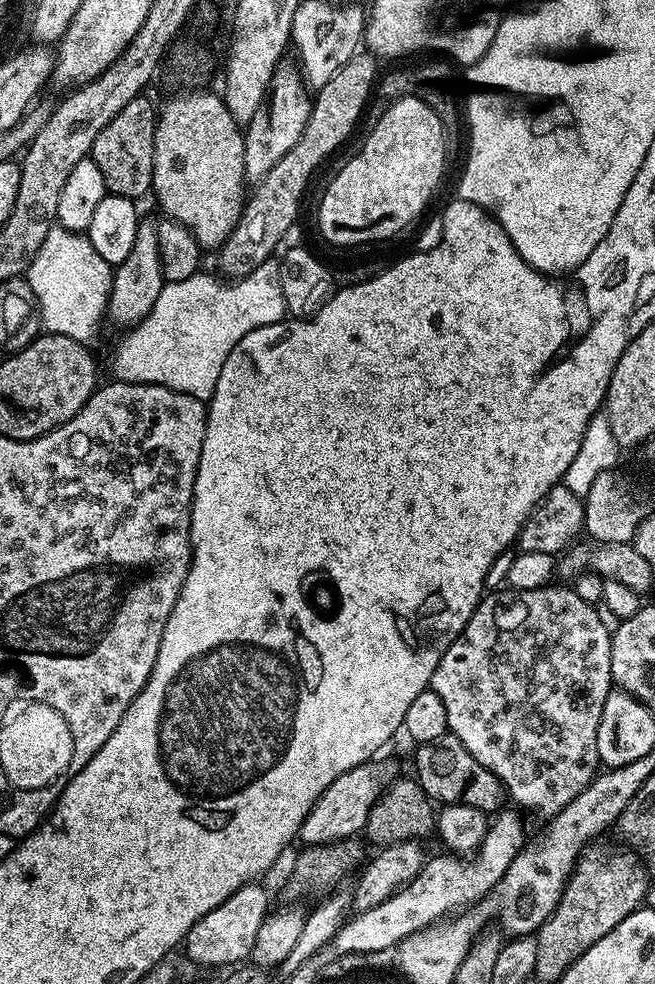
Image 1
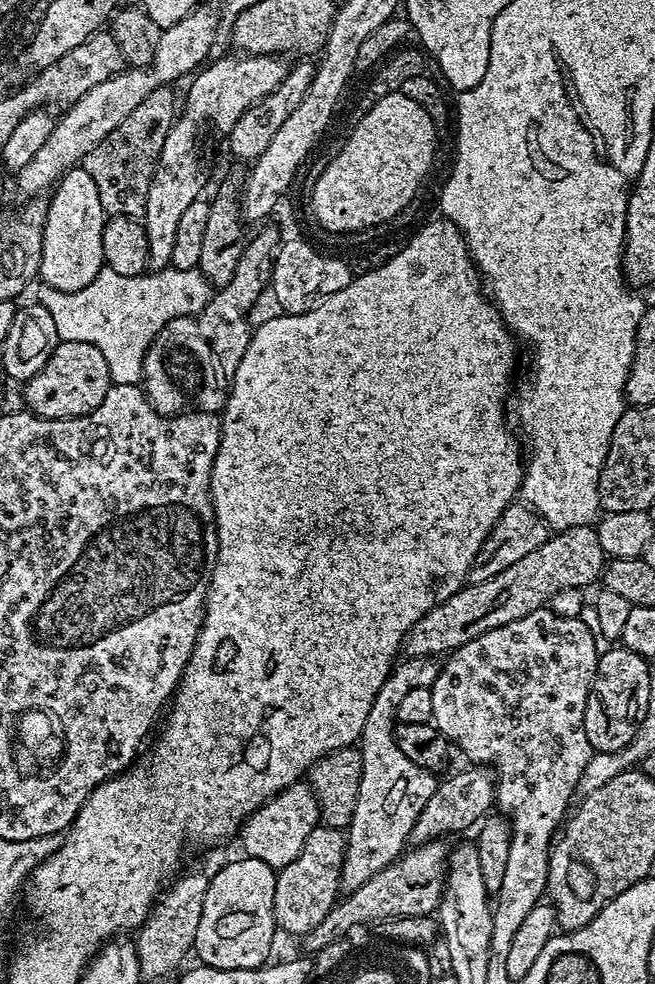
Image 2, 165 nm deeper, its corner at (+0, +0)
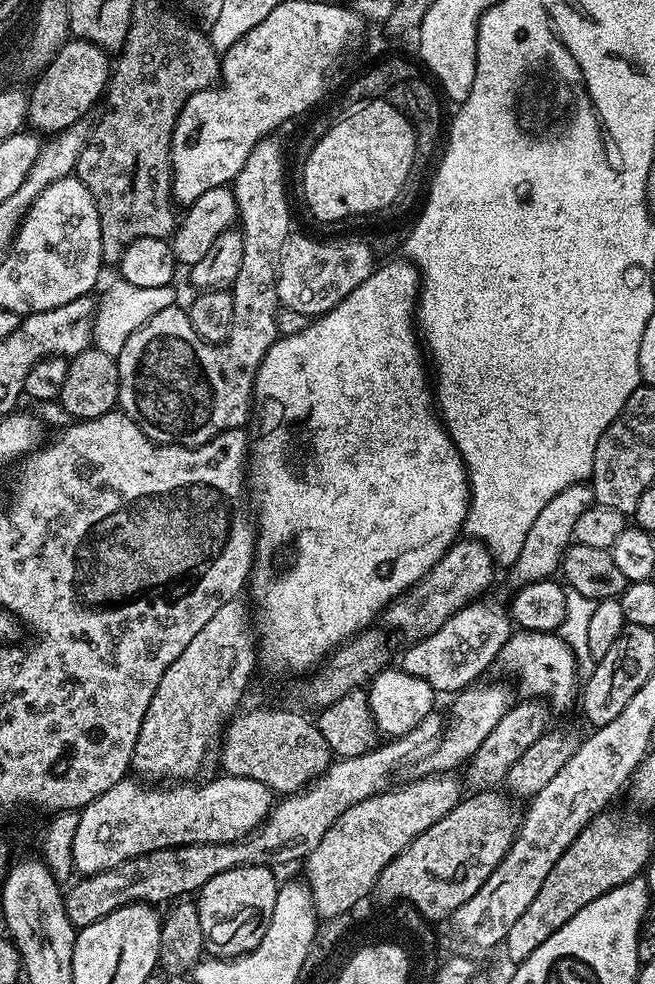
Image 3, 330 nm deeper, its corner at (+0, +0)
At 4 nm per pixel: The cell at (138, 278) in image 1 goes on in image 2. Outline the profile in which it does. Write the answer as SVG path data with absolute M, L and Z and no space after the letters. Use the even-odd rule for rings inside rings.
M241 55L236 59L240 60L213 59L191 77L192 85L188 88L188 97L185 100L183 97L182 111L166 134L154 178L150 182L150 194L146 194L146 210L142 217L148 247L148 268L153 272L161 272L171 265L178 222L190 202L201 199L203 193L200 191L204 188L204 168L200 165L200 152L196 149L200 124L216 124L220 134L227 134L247 108L269 96L290 71L289 65L284 65L285 61L278 56Z

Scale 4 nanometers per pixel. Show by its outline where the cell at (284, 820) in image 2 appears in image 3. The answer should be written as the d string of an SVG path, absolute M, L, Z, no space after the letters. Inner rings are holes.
M220 774L217 780L207 780L145 786L139 779L125 778L110 786L106 794L79 809L73 869L81 877L93 876L154 850L181 844L234 844L256 831L274 807L272 789L254 778Z

